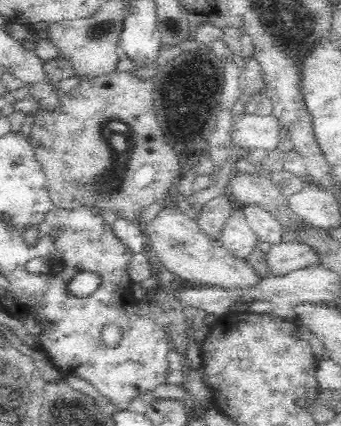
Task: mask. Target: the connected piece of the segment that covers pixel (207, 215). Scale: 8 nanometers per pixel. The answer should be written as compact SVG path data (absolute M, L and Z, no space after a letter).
M222 195L210 200L199 211L196 217L199 228L212 244L220 243L221 233L230 217L232 207L228 197Z

